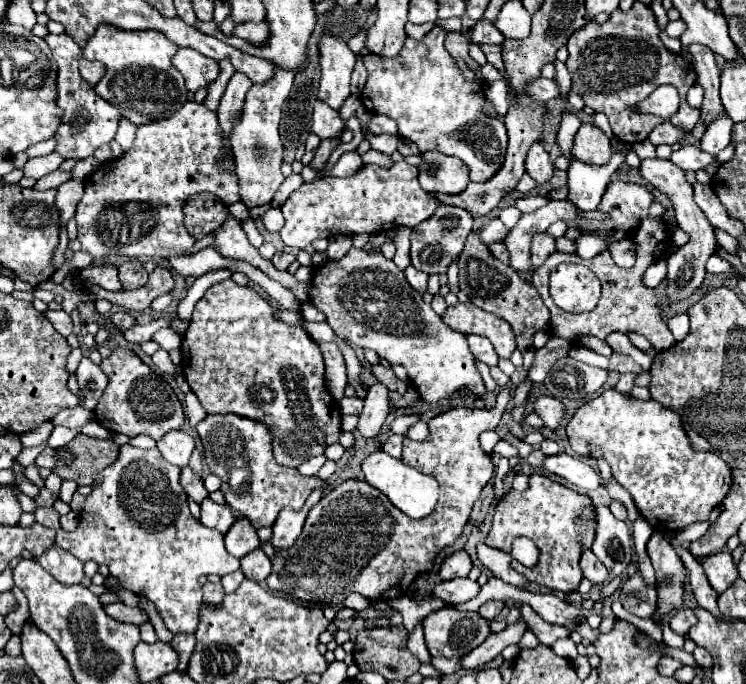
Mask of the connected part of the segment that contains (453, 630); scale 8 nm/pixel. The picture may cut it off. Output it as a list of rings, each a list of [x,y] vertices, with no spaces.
[[[442,607],[424,619],[424,635],[430,655],[464,657],[490,635],[490,623],[478,613]]]

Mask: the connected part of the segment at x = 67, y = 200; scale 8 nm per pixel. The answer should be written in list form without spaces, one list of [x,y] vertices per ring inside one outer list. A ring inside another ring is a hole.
[[[70,179],[64,185],[58,187],[58,195],[56,195],[56,207],[60,211],[60,221],[66,223],[70,221],[70,217],[76,211],[76,205],[80,203],[84,195],[84,181],[82,179]]]

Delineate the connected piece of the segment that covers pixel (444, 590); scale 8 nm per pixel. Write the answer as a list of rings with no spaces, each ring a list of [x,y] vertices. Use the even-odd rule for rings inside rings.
[[[450,579],[450,581],[440,581],[434,587],[434,593],[444,599],[444,603],[466,603],[472,597],[476,597],[480,591],[480,585],[470,579]]]

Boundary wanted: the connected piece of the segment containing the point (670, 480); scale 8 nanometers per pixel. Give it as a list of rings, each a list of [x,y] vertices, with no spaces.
[[[606,389],[576,411],[566,433],[570,447],[576,453],[586,457],[604,457],[610,463],[614,479],[632,495],[644,519],[656,527],[658,533],[678,533],[696,521],[706,521],[710,511],[718,507],[730,491],[730,467],[718,455],[696,451],[680,423],[680,417],[654,399],[640,401],[614,389]]]

